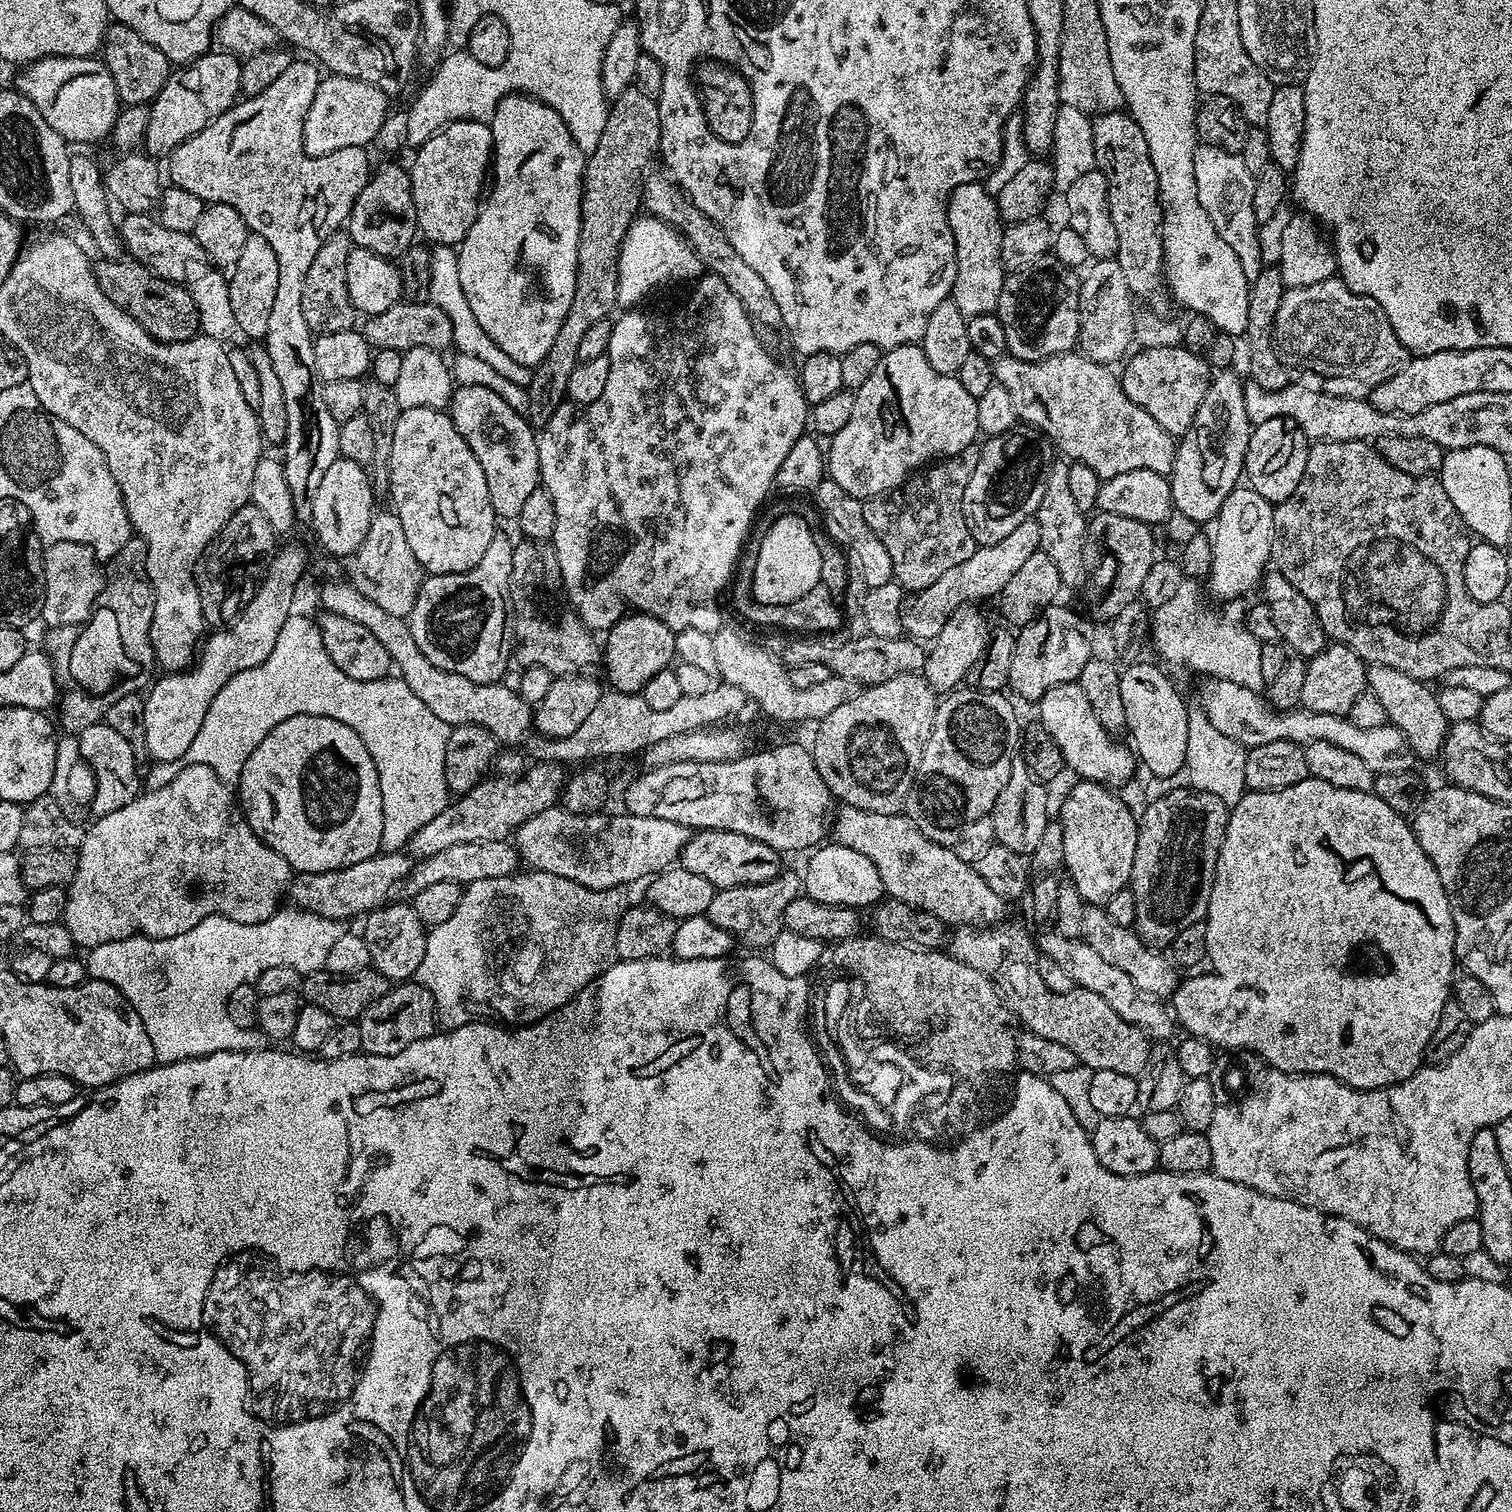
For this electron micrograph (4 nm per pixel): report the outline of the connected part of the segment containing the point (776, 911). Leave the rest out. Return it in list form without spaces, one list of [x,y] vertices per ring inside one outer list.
[[[781,871],[770,882],[760,884],[743,884],[740,887],[719,889],[705,915],[716,926],[722,927],[736,939],[750,947],[750,950],[764,950],[771,947],[774,938],[783,929],[786,906],[802,892],[802,880],[796,873]]]

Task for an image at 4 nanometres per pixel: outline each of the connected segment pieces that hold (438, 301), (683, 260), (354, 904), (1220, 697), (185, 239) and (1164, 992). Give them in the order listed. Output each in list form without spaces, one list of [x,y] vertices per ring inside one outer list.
[[[436,246],[431,249],[432,273],[430,274],[430,303],[438,306],[450,318],[450,326],[454,326],[454,348],[457,353],[469,355],[486,362],[497,374],[502,374],[507,381],[514,382],[515,386],[529,389],[532,386],[533,369],[522,366],[522,362],[514,362],[510,354],[504,353],[498,342],[482,330],[478,317],[470,310],[470,302],[466,302],[466,293],[462,290],[462,282],[458,282],[457,249],[452,246]]]
[[[637,215],[623,246],[620,248],[619,280],[617,305],[624,310],[632,310],[640,304],[655,288],[667,284],[680,284],[683,280],[695,281],[705,271],[704,263],[691,248],[688,241],[656,216]]]
[[[381,851],[375,856],[366,858],[354,866],[329,872],[301,872],[293,875],[290,885],[291,903],[313,912],[327,920],[349,922],[357,916],[363,917],[375,908],[383,908],[389,903],[391,892],[397,891],[398,885],[408,879],[414,871],[414,860],[411,855],[399,852]]]
[[[1208,678],[1200,688],[1199,707],[1206,714],[1212,732],[1233,740],[1233,745],[1245,750],[1254,746],[1266,746],[1266,742],[1294,742],[1307,746],[1314,742],[1330,742],[1334,746],[1342,746],[1342,750],[1350,750],[1357,758],[1362,758],[1366,766],[1376,776],[1382,774],[1402,774],[1411,772],[1417,766],[1418,757],[1406,734],[1392,724],[1383,724],[1374,730],[1362,730],[1348,716],[1334,714],[1314,714],[1299,706],[1280,711],[1272,707],[1257,689],[1238,686],[1238,682]]]
[[[128,214],[123,218],[125,220],[121,224],[119,221],[118,224],[118,235],[122,241],[123,251],[139,264],[145,264],[151,272],[156,272],[175,284],[191,286],[198,282],[198,278],[202,278],[202,274],[210,271],[206,250],[198,246],[191,232],[166,230],[166,226],[162,226],[159,219],[148,214]]]
[[[1092,906],[1087,909],[1084,927],[1088,945],[1104,961],[1110,962],[1110,966],[1118,966],[1118,970],[1126,970],[1126,974],[1134,978],[1134,986],[1138,986],[1140,992],[1153,998],[1171,997],[1173,990],[1178,987],[1178,975],[1176,976],[1177,969],[1170,963],[1167,955],[1159,956],[1156,953],[1159,951],[1145,944],[1131,927],[1120,926],[1112,921],[1103,907]]]

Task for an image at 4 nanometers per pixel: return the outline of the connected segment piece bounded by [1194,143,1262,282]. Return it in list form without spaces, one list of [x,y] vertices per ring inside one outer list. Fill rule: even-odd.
[[[1201,143],[1194,154],[1194,178],[1198,186],[1198,202],[1214,222],[1214,230],[1222,234],[1226,246],[1238,254],[1238,262],[1242,266],[1242,274],[1251,282],[1258,278],[1262,261],[1260,261],[1260,232],[1254,218],[1254,186],[1255,175],[1246,170],[1246,162],[1240,155],[1227,152],[1213,144]]]

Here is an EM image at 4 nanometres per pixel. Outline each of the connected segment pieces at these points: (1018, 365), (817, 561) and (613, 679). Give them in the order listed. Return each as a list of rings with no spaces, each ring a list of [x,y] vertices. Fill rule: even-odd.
[[[1079,351],[1063,352],[1045,360],[1020,360],[1007,354],[995,361],[996,384],[1010,392],[1021,421],[1029,420],[1031,427],[1043,432],[1057,449],[1060,448],[1069,461],[1090,466],[1101,481],[1126,474],[1126,470],[1154,470],[1171,473],[1176,461],[1177,441],[1138,406],[1126,398],[1126,390],[1120,385],[1120,376],[1109,365],[1099,364],[1081,356]]]
[[[798,514],[780,516],[761,535],[762,548],[755,567],[751,599],[760,604],[789,604],[820,584],[822,554],[814,542],[814,528]]]
[[[626,614],[613,628],[608,629],[606,639],[608,639],[608,648],[606,644],[602,652],[602,668],[608,671],[608,680],[612,683],[609,685],[618,692],[643,693],[646,684],[659,672],[669,671],[670,665],[677,659],[676,633],[657,616]]]

